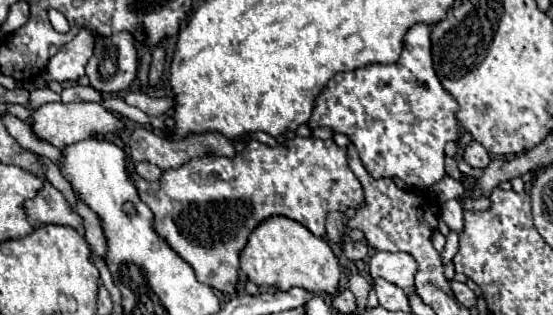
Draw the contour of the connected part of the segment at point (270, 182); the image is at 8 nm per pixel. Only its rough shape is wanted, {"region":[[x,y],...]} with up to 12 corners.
{"region":[[251,140],[131,180],[199,282],[235,294],[267,218],[363,204],[333,140]]}

